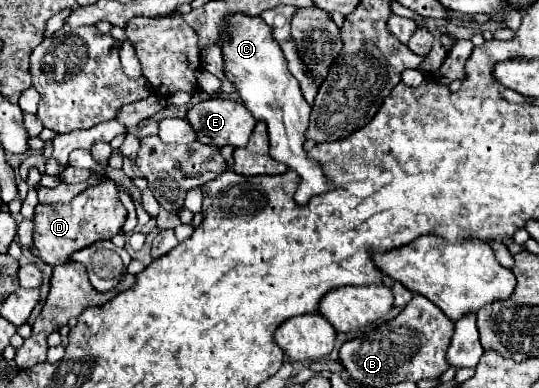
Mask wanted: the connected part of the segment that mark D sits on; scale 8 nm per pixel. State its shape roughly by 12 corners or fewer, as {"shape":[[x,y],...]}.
{"shape":[[106,179],[34,213],[30,253],[62,265],[120,233],[126,207]]}

